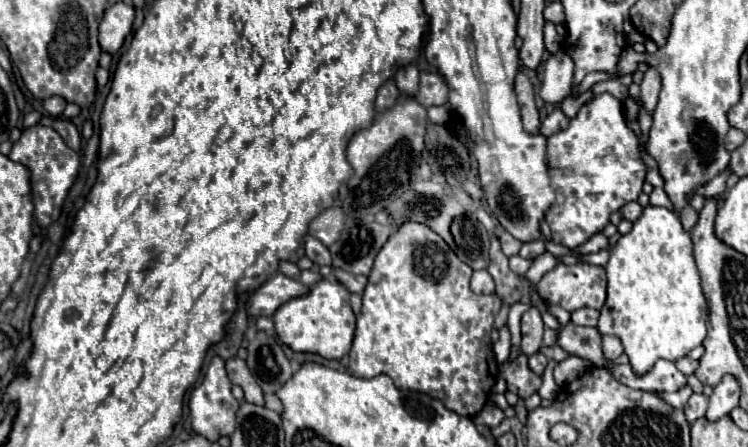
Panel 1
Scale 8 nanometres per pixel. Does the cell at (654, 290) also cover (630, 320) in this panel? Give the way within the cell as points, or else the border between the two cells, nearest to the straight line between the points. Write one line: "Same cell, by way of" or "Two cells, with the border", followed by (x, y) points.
Same cell, by way of (645, 309)

